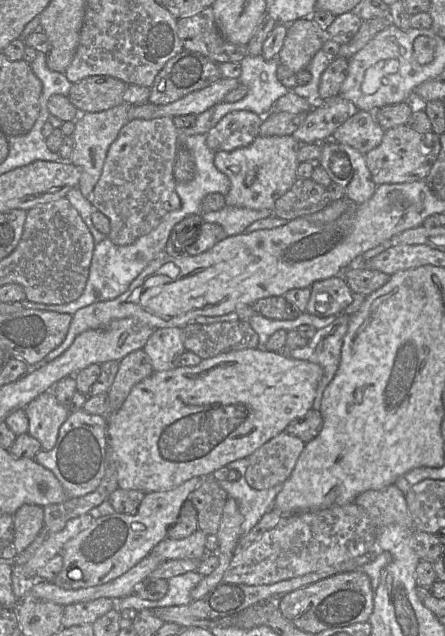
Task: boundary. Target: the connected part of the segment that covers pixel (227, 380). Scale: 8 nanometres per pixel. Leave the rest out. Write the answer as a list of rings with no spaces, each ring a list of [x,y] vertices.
[[[263,347],[247,348],[222,353],[212,358],[202,359],[195,366],[177,366],[166,371],[154,371],[149,377],[137,383],[121,407],[107,416],[107,445],[114,452],[117,479],[120,488],[139,490],[145,493],[174,489],[185,481],[198,476],[209,476],[228,463],[250,456],[264,443],[286,430],[294,420],[304,416],[313,408],[318,384],[323,376],[320,365],[307,360],[291,358],[284,352],[272,352]]]

